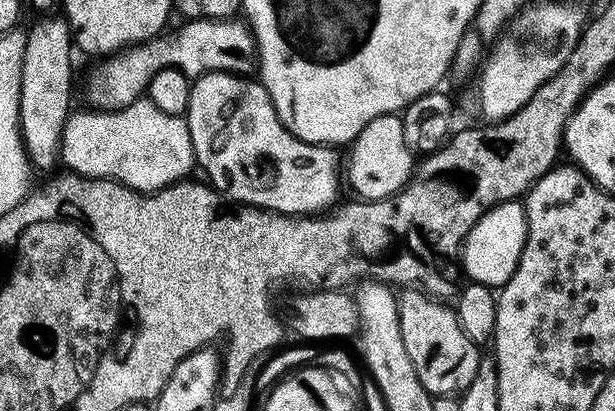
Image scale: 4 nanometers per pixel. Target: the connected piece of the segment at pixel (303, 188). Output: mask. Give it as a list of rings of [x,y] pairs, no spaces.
[[[232,72],[203,73],[192,80],[186,119],[199,171],[201,168],[208,175],[207,183],[225,201],[240,206],[267,208],[270,212],[282,212],[285,216],[311,216],[327,213],[341,199],[342,160],[336,157],[337,149],[308,144],[290,134],[278,118],[278,110],[274,110],[274,102],[259,79]]]

